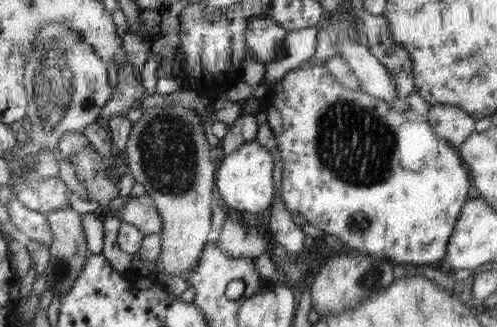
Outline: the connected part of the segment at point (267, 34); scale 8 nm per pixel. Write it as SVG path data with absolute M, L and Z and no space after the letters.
M257 16L249 18L247 28L249 55L265 64L277 60L283 50L283 38L287 36L288 31L269 18L257 18Z

